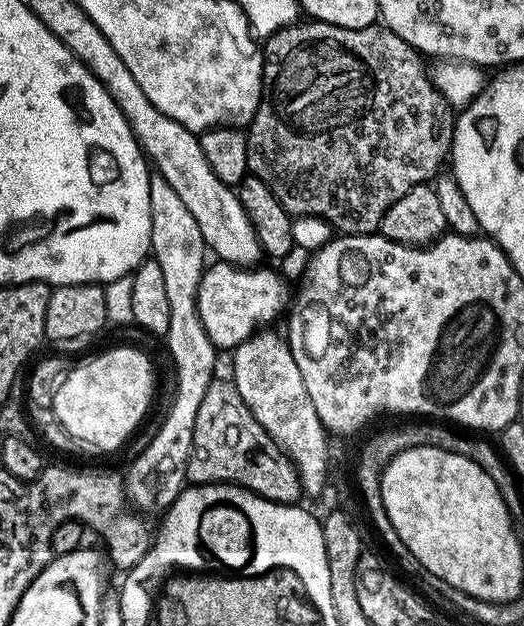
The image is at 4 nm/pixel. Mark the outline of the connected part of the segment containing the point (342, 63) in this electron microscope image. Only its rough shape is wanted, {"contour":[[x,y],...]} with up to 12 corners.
{"contour":[[384,24],[264,39],[249,174],[376,234],[454,107]]}

